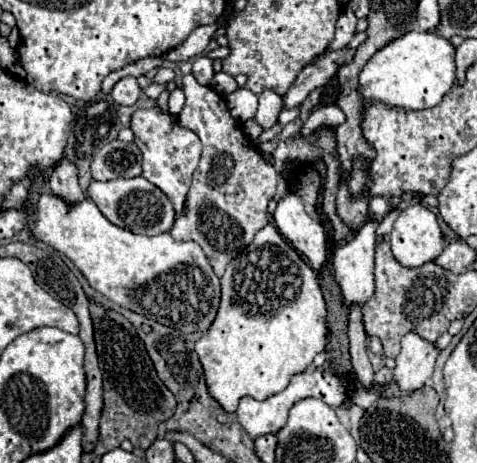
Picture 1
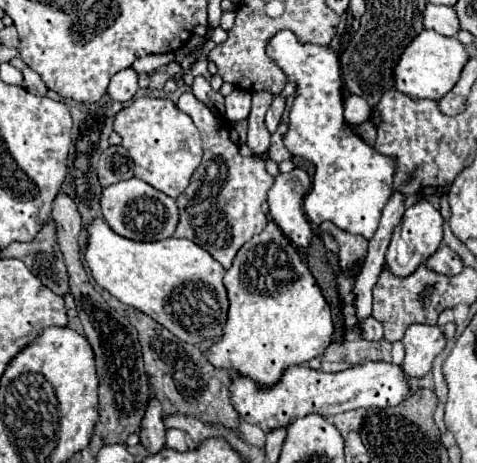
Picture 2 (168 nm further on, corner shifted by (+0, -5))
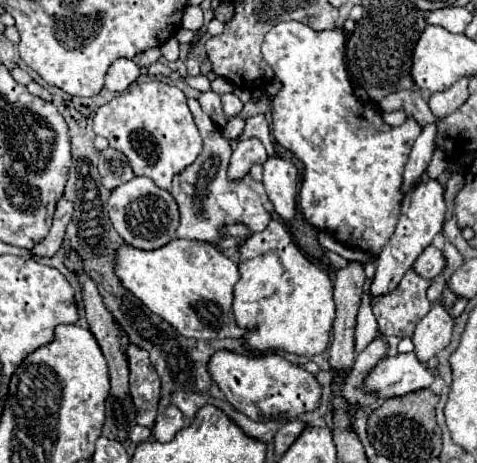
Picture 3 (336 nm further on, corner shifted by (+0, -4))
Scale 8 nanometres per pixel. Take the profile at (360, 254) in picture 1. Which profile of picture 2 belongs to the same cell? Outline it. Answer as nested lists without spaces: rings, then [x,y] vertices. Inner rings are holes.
[[[282,29],[278,31],[266,45],[266,55],[284,71],[286,79],[290,83],[296,83],[294,103],[290,107],[290,121],[288,131],[282,135],[284,147],[296,155],[304,157],[314,163],[316,173],[312,177],[312,189],[304,197],[304,213],[314,225],[320,225],[324,221],[331,221],[348,233],[358,233],[366,239],[372,239],[372,235],[378,229],[380,213],[384,205],[388,203],[388,197],[392,195],[392,179],[396,173],[396,161],[388,155],[378,153],[372,145],[368,145],[352,125],[344,119],[344,93],[342,93],[342,75],[340,75],[340,61],[336,51],[332,51],[330,45],[314,45],[314,43],[300,43],[300,39],[290,31]]]

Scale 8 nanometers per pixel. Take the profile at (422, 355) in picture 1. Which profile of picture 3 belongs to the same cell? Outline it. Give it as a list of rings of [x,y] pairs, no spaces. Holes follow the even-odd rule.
[[[434,304],[434,308],[416,324],[412,342],[414,354],[422,364],[426,364],[430,358],[434,358],[442,348],[450,344],[452,328],[454,320],[442,304]]]

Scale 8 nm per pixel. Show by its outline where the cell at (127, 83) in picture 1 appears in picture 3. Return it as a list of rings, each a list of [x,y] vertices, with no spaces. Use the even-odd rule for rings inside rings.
[[[120,58],[116,60],[110,68],[108,68],[108,74],[106,74],[106,88],[110,92],[124,92],[128,90],[130,84],[134,84],[136,80],[140,78],[140,68],[128,60],[128,58]]]

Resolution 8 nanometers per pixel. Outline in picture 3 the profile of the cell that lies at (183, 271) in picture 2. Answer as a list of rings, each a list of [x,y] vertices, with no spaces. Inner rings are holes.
[[[174,238],[162,248],[140,250],[134,246],[116,248],[114,274],[122,286],[132,292],[150,312],[166,320],[186,338],[242,338],[244,330],[236,326],[232,314],[232,288],[238,266],[208,242]]]

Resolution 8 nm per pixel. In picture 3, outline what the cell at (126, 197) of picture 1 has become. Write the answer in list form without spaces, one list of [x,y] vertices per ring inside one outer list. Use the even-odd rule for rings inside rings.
[[[136,176],[130,182],[120,184],[110,192],[108,198],[108,216],[116,232],[124,238],[126,244],[140,250],[154,250],[168,244],[176,236],[178,228],[178,206],[170,192],[158,188],[150,178]]]

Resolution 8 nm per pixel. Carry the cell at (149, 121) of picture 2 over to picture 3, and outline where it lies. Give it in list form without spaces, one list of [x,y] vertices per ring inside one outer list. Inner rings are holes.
[[[160,80],[132,84],[112,102],[100,106],[94,116],[94,132],[128,156],[136,176],[152,178],[162,190],[170,190],[172,178],[188,168],[202,152],[202,138],[188,110],[186,96],[176,86]]]

